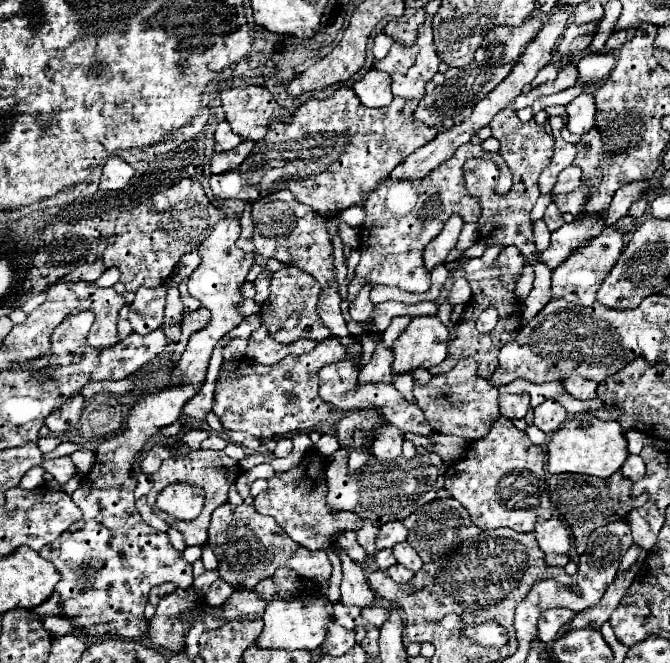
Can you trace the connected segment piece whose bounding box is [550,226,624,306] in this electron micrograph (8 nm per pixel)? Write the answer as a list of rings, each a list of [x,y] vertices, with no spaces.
[[[612,226],[604,228],[604,232],[596,240],[592,240],[592,244],[588,244],[588,248],[580,248],[580,252],[572,254],[572,258],[568,258],[552,272],[550,287],[552,298],[564,298],[580,306],[594,304],[600,284],[614,268],[622,250],[624,250],[624,236],[620,236],[620,232],[616,232]]]

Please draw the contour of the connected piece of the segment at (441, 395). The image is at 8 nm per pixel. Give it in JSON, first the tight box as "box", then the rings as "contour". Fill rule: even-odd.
{"box":[414,358,500,440],"contour":[[[462,358],[458,364],[446,372],[432,376],[428,384],[414,384],[414,396],[426,422],[434,432],[454,434],[468,440],[480,440],[488,434],[492,422],[500,416],[498,410],[498,390],[478,374],[476,362],[472,358]]]}

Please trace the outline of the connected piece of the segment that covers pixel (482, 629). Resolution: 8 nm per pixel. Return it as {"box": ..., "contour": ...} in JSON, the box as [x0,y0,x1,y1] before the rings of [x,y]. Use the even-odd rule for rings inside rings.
{"box":[464,624,508,646],"contour":[[[480,624],[480,626],[468,626],[464,628],[464,636],[470,640],[476,640],[484,646],[504,646],[508,642],[508,634],[500,624]]]}

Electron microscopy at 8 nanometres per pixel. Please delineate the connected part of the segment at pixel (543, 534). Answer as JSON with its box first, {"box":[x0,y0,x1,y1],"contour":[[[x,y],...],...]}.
{"box":[536,518,570,554],"contour":[[[538,518],[536,520],[536,542],[544,554],[556,552],[556,554],[568,554],[570,552],[570,536],[562,520],[558,518]]]}

